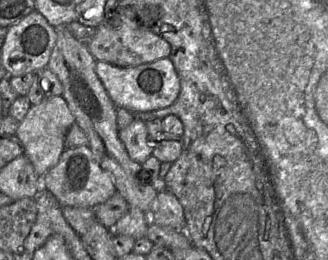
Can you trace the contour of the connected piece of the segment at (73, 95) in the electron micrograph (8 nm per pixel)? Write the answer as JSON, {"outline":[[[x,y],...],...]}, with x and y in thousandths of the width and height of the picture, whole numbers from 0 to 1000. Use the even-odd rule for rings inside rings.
{"outline":[[[177,100],[165,108],[171,108],[174,119],[171,165],[146,238],[146,262],[180,300],[189,319],[189,373],[201,385],[204,404],[229,454],[229,473],[235,473],[250,504],[262,515],[268,531],[268,562],[280,577],[308,642],[338,673],[348,696],[354,738],[360,738],[384,769],[393,796],[418,800],[442,823],[454,823],[457,842],[457,812],[466,773],[479,750],[479,719],[430,685],[430,631],[405,619],[393,604],[375,546],[360,523],[354,450],[357,412],[335,381],[314,319],[293,281],[296,231],[274,204],[265,165],[226,146],[204,115],[201,100]]]}

